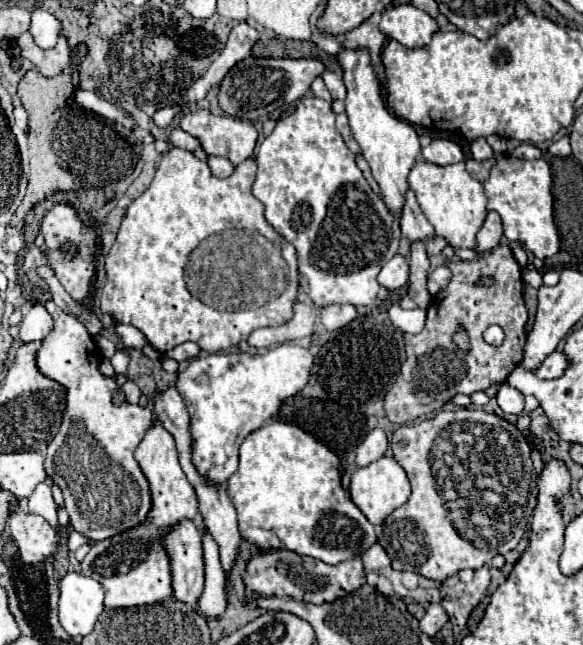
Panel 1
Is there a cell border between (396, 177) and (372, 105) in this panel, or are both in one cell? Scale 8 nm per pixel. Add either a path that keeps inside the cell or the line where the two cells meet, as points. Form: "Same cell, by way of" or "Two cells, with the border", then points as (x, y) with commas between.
Same cell, by way of (383, 140)

